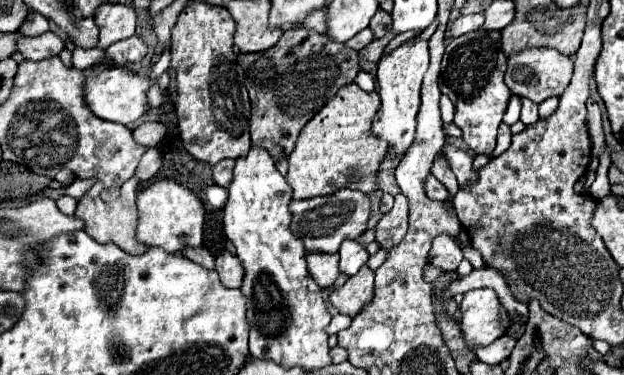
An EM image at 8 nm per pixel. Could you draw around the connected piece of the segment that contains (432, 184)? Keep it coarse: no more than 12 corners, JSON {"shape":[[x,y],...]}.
{"shape":[[432,174],[426,180],[426,194],[432,200],[450,198],[442,186]]}

